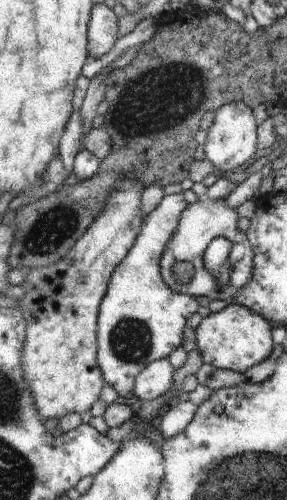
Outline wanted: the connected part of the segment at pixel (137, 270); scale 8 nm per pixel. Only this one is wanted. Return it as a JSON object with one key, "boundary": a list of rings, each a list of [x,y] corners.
{"boundary":[[[183,193],[164,197],[158,207],[143,218],[134,246],[110,274],[97,317],[96,355],[104,381],[114,388],[121,401],[134,398],[134,378],[148,364],[168,359],[176,348],[185,345],[184,328],[188,318],[198,313],[199,303],[195,297],[168,288],[160,267],[164,250],[170,246],[186,206]]]}

